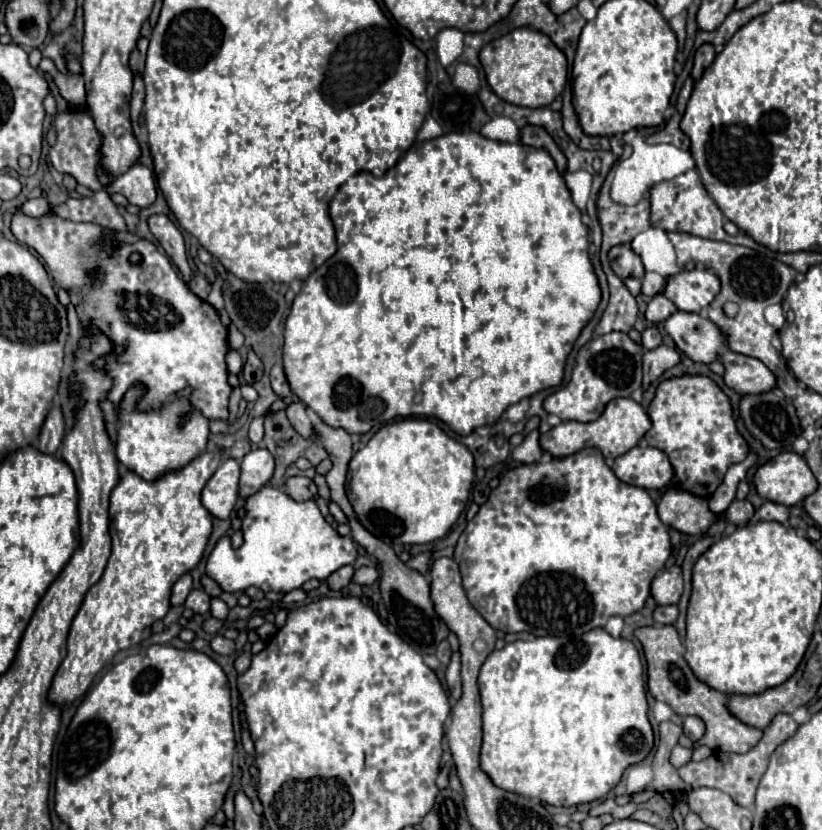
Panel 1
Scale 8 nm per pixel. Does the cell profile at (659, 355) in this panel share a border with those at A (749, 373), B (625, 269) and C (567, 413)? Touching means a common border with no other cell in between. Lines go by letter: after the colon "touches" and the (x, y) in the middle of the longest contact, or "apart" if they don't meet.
A: apart
B: apart
C: touches (642, 369)

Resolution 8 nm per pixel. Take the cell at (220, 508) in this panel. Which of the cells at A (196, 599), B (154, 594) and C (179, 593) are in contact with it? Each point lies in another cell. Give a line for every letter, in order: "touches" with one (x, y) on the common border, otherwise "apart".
A: apart
B: touches (203, 488)
C: apart

